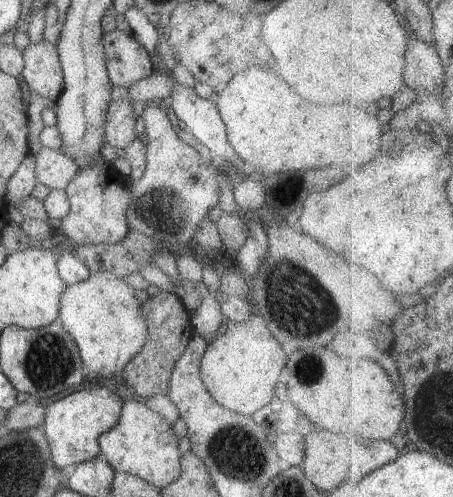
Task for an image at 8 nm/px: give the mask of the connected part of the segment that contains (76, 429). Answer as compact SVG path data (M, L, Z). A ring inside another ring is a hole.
M94 387L71 392L47 405L42 426L53 464L61 470L65 466L95 459L100 453L98 438L117 424L123 403L124 397L119 394L113 394L107 388Z

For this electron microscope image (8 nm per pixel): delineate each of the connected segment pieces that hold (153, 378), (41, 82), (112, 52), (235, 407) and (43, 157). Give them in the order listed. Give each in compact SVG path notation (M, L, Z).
M161 291L157 296L153 296L152 300L142 304L142 311L145 312L148 330L146 341L141 350L125 364L120 376L124 378L127 386L133 388L133 392L140 400L146 400L150 396L168 394L168 382L174 364L183 354L187 343L195 332L186 307L173 293Z
M31 43L22 51L24 67L20 72L31 93L48 98L53 104L62 91L62 68L56 46Z
M114 29L111 32L103 34L102 43L107 76L113 86L123 86L127 88L134 80L149 76L154 70L148 52L132 35L129 36L129 34L124 34Z
M252 313L246 321L240 323L226 320L225 331L207 345L200 360L200 377L207 392L216 403L239 414L251 415L273 398L275 385L284 374L286 360L287 356L281 349L281 345L269 332L263 318Z
M42 146L34 155L35 178L49 189L63 191L77 172L75 162L61 151Z

